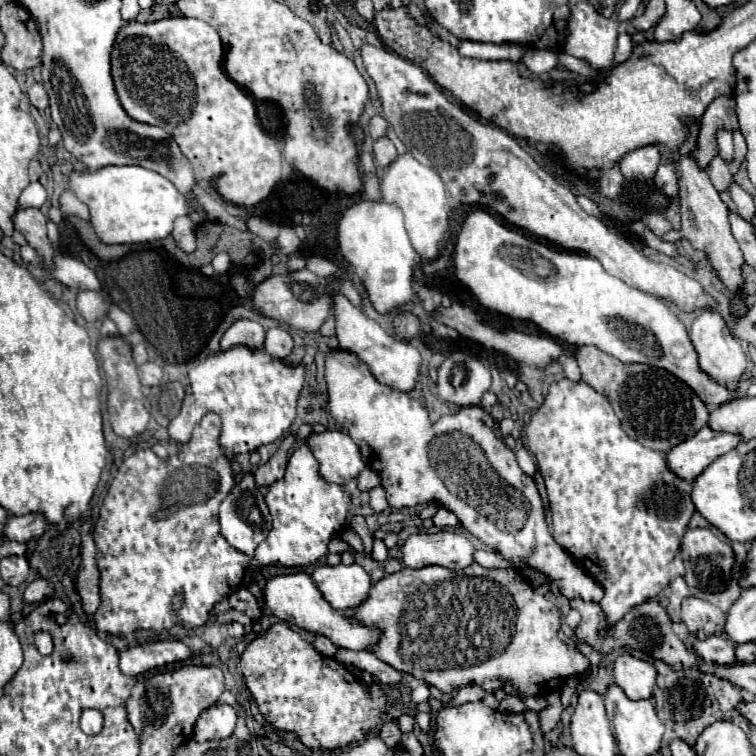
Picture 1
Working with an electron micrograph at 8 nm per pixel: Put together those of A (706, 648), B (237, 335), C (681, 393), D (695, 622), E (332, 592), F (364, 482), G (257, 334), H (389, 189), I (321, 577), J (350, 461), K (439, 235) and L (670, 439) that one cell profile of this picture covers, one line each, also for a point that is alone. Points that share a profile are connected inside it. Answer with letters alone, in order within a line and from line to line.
A
B G
C L
D
E I
F
H K
J

